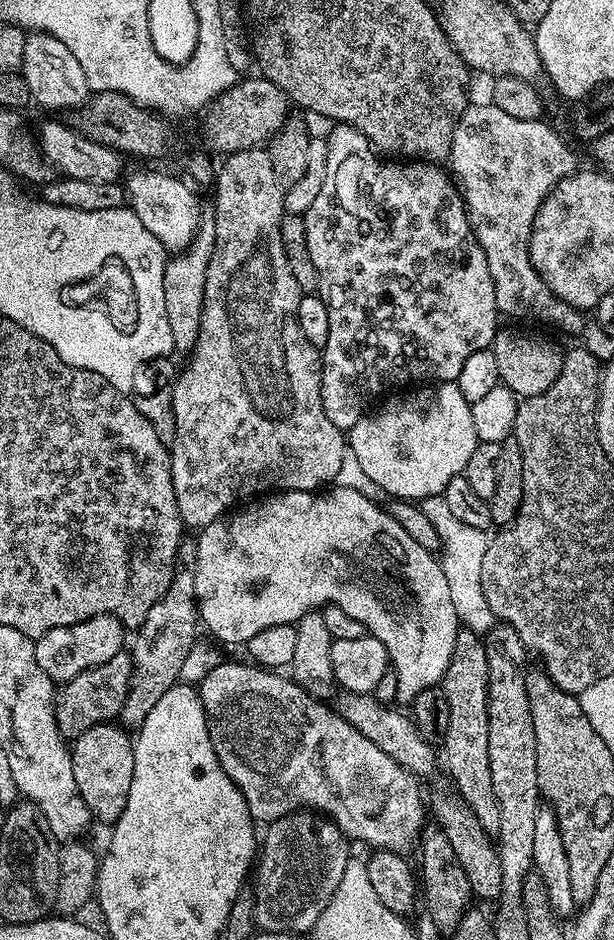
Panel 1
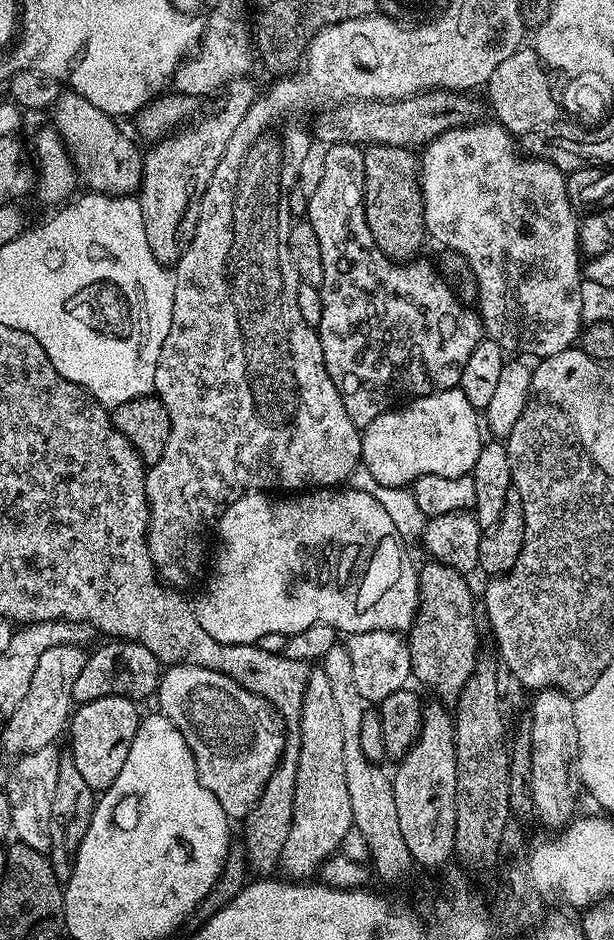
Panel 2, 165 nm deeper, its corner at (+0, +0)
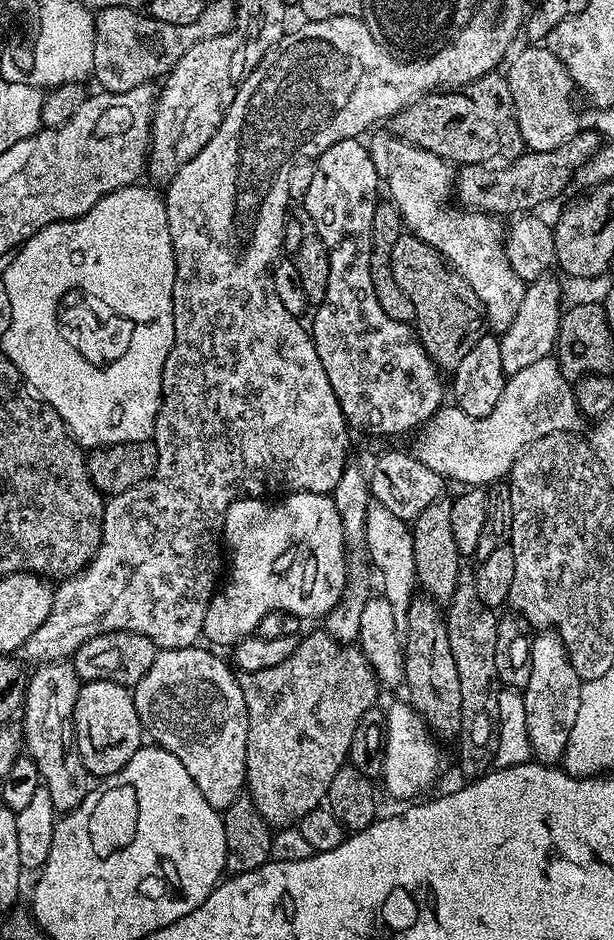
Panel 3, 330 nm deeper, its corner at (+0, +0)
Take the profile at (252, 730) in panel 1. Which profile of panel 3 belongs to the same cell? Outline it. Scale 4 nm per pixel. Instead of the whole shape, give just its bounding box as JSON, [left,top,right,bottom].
[132,646,248,810]

